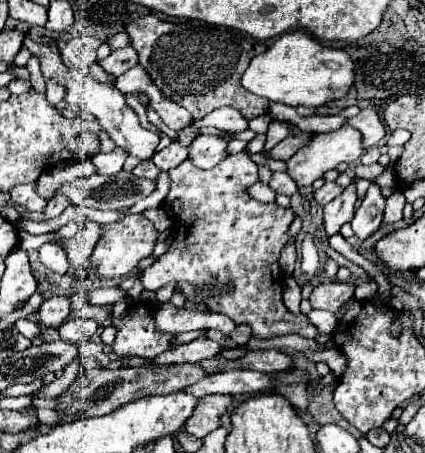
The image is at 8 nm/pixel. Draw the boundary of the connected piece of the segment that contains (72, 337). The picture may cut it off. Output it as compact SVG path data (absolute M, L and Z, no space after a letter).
M78 318L78 320L64 322L58 328L58 332L60 332L62 340L70 340L70 342L82 344L82 342L88 342L92 338L96 328L98 328L96 320L92 320L92 318Z

